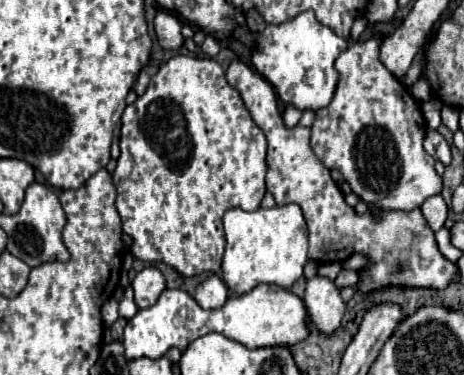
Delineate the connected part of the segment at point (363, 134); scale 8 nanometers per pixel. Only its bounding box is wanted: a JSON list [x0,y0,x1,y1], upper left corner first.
[312,37,442,219]

